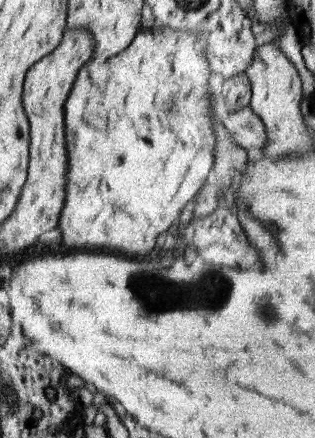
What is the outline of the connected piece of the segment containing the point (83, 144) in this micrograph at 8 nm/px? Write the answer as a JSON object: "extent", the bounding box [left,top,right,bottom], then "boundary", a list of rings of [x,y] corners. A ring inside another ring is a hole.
{"extent":[57,25,217,258],"boundary":[[[155,25],[152,29],[138,30],[128,48],[118,52],[117,55],[107,56],[104,60],[90,59],[78,71],[64,105],[68,171],[66,171],[66,200],[57,228],[66,246],[86,246],[86,248],[96,246],[101,253],[116,253],[124,258],[146,254],[154,248],[156,238],[164,232],[166,234],[174,220],[179,219],[184,206],[207,182],[210,169],[214,165],[214,147],[217,140],[211,117],[211,94],[213,94],[209,81],[211,68],[203,54],[205,54],[205,42],[199,39],[196,33]]]}

